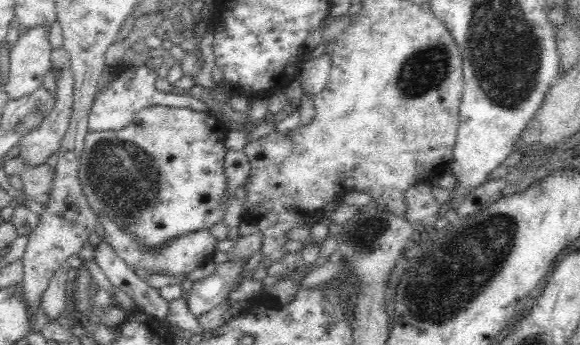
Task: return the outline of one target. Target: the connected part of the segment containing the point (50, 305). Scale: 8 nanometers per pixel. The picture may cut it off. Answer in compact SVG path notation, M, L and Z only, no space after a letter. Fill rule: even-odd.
M68 265L58 268L50 278L48 287L45 289L40 310L47 315L49 323L55 323L58 317L62 317L64 300L67 295L69 279L67 278Z

